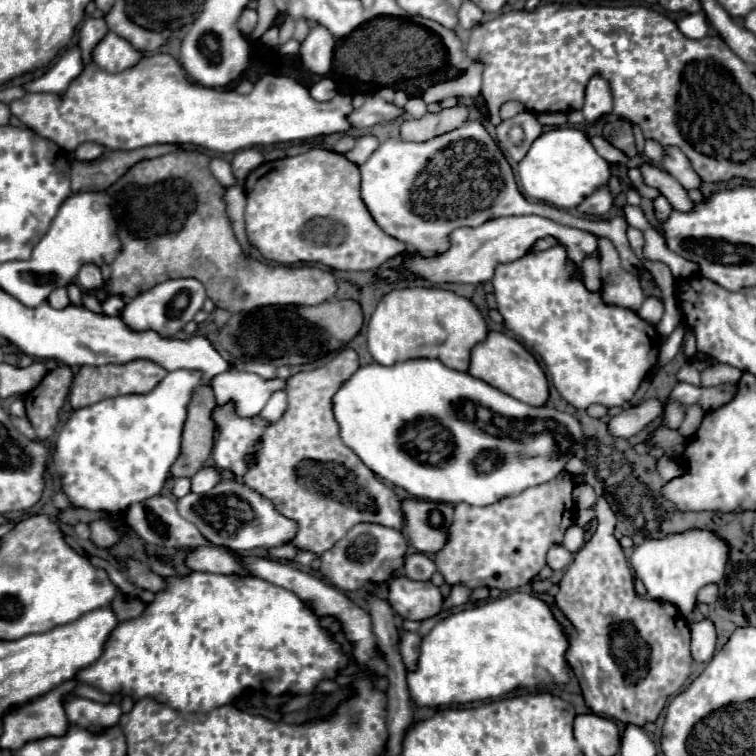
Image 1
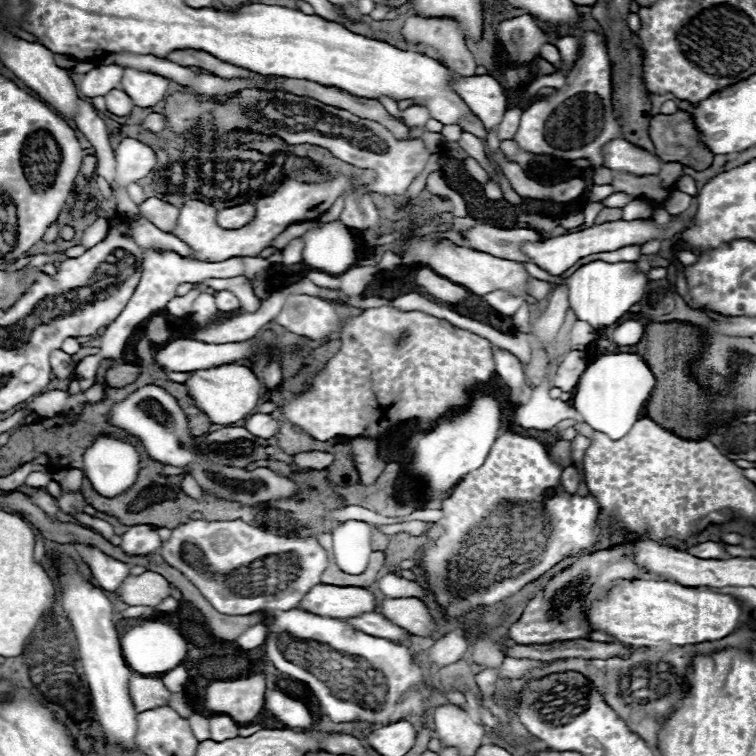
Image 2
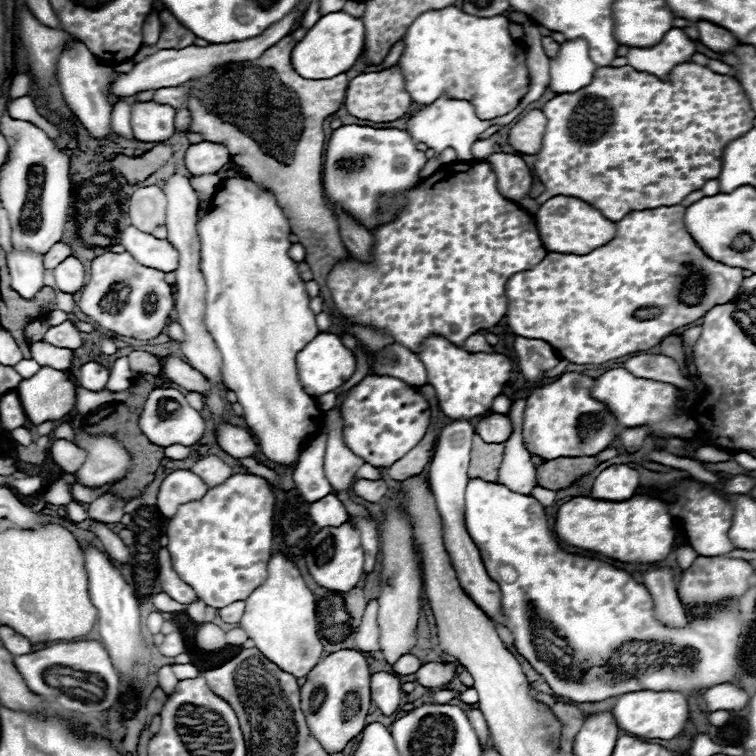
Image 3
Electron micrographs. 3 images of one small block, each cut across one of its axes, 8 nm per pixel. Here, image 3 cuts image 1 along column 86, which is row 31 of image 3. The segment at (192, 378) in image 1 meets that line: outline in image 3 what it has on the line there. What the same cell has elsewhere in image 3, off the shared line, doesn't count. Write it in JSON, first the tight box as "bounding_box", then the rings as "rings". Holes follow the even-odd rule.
{"bounding_box":[398,6,528,120],"rings":[[[456,6],[428,10],[410,24],[402,42],[404,52],[398,66],[416,106],[428,106],[440,96],[448,96],[468,100],[480,120],[492,120],[512,112],[528,92],[526,50],[510,36],[504,14],[480,18]]]}

